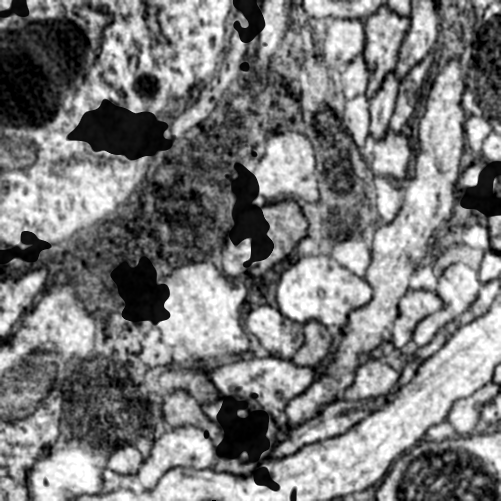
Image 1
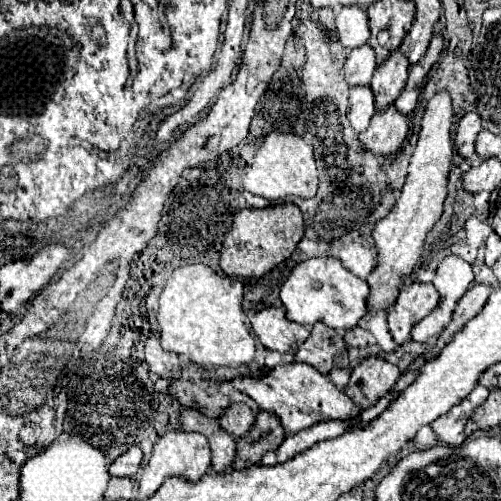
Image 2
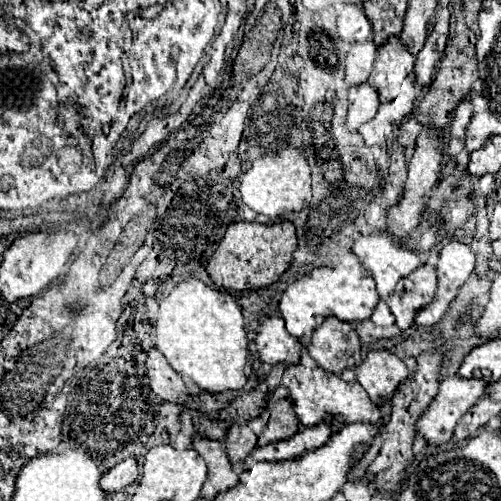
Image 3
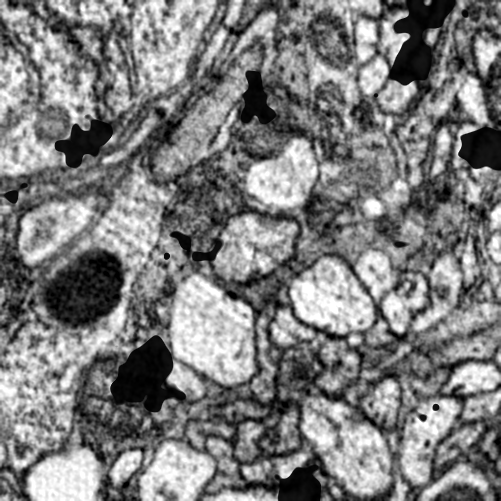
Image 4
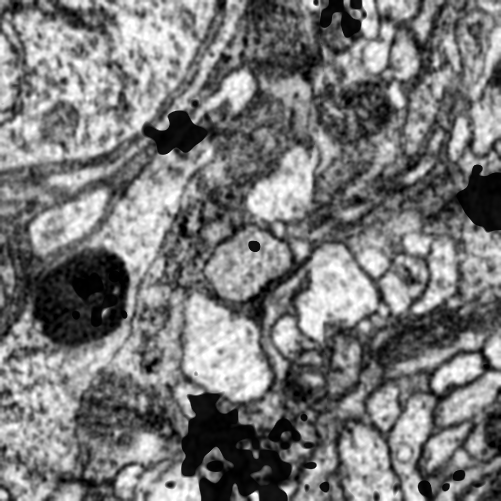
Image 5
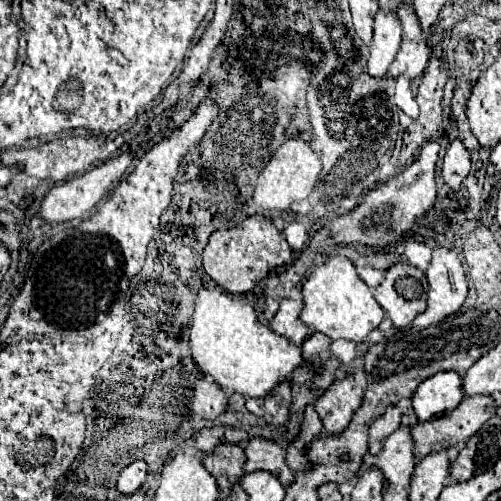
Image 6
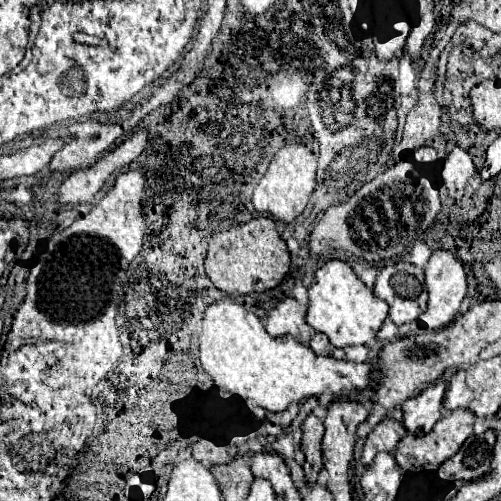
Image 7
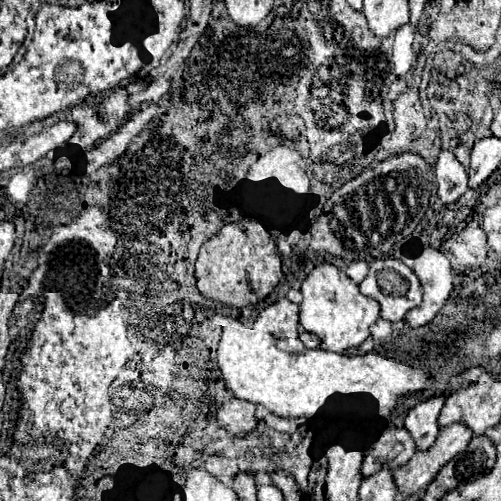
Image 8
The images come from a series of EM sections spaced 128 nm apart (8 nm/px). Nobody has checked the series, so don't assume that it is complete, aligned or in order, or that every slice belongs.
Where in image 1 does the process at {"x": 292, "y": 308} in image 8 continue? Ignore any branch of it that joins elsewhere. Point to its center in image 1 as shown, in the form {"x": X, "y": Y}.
{"x": 283, "y": 338}

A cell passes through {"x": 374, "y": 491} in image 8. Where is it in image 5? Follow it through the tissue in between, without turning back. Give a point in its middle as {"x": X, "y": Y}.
{"x": 415, "y": 427}

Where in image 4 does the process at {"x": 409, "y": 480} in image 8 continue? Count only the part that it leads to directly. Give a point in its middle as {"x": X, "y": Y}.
{"x": 481, "y": 407}

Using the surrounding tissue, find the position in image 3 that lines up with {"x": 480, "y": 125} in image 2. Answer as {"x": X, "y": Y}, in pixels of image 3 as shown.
{"x": 485, "y": 113}

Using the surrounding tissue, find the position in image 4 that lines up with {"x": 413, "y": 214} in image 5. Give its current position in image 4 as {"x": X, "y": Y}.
{"x": 413, "y": 227}

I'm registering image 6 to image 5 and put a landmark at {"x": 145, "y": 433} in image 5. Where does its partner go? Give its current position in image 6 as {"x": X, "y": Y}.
{"x": 145, "y": 420}

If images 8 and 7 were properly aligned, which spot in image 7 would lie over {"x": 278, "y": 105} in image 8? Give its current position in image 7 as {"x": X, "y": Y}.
{"x": 288, "y": 106}

